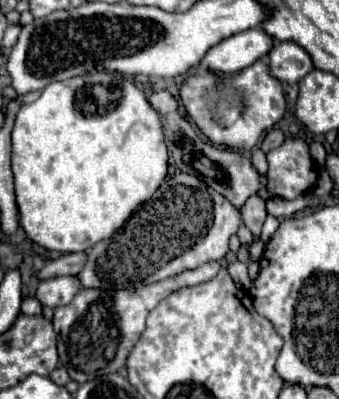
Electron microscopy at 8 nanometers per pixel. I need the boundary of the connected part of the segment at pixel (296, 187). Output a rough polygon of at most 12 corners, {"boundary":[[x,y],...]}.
{"boundary":[[303,138],[267,154],[265,190],[293,200],[317,182]]}

